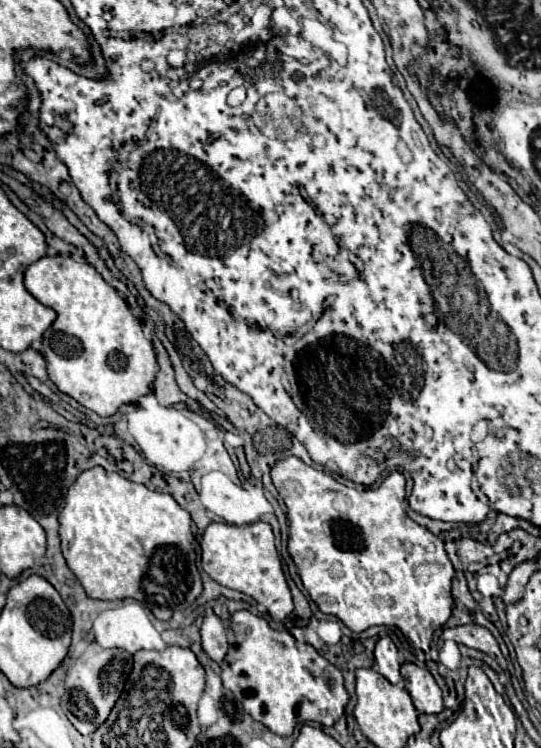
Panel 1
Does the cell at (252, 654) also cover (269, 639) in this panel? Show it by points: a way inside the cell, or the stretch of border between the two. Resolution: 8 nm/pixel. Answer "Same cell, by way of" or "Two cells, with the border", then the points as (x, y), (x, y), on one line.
Same cell, by way of (258, 646)

